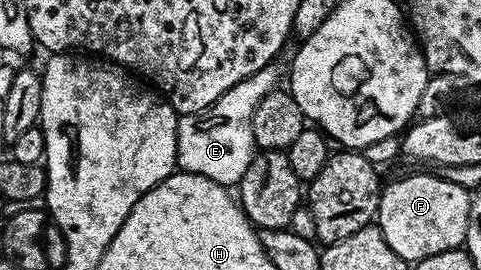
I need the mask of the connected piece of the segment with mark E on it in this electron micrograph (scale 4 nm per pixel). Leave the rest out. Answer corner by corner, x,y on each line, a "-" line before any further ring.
274,63
265,65
257,74
237,82
233,90
221,94
213,106
197,114
179,117
175,162
178,171
196,172
224,186
238,185
257,149
251,119
265,94
276,91
279,72

